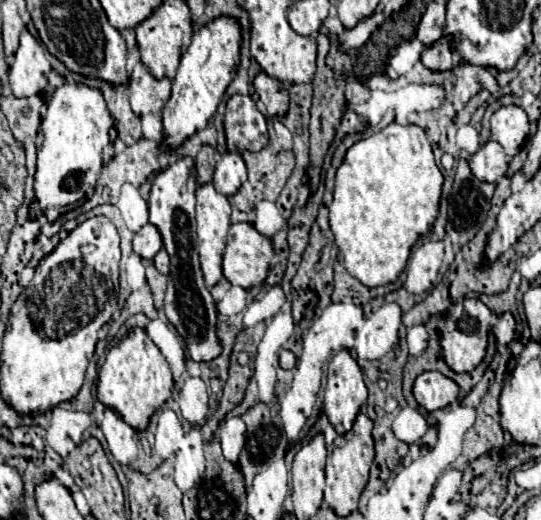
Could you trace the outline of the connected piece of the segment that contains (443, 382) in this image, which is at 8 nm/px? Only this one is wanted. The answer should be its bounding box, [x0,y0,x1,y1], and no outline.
[413,372,459,412]

